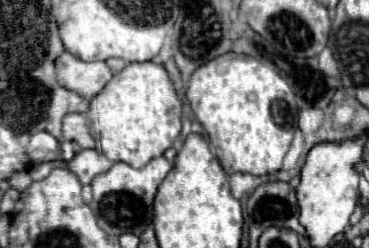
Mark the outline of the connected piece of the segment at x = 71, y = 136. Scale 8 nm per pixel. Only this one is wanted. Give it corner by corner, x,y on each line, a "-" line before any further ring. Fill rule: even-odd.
66,114
64,116
64,140
72,140
80,144
80,148
94,148
94,138
88,128
88,118
86,114

